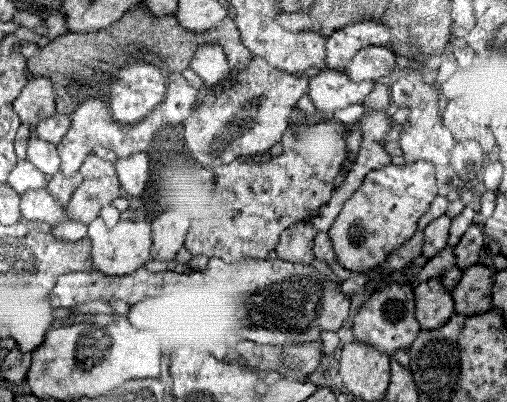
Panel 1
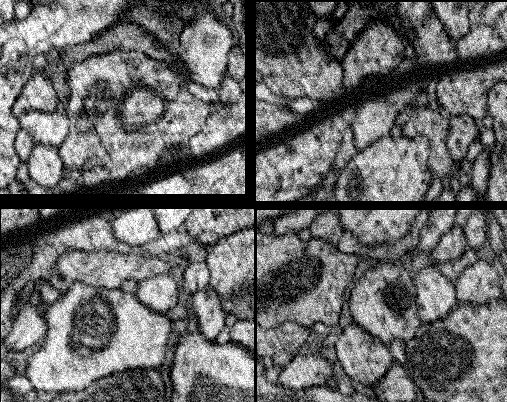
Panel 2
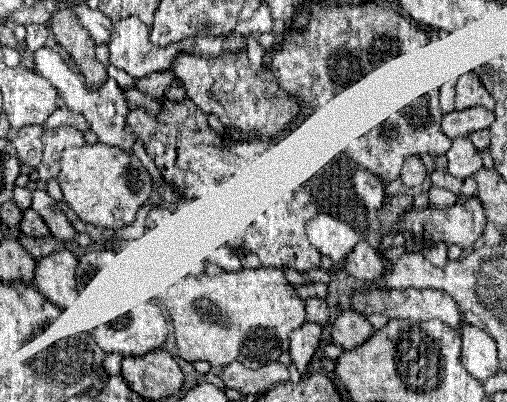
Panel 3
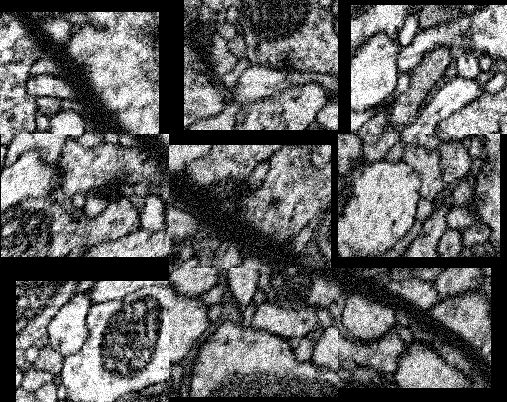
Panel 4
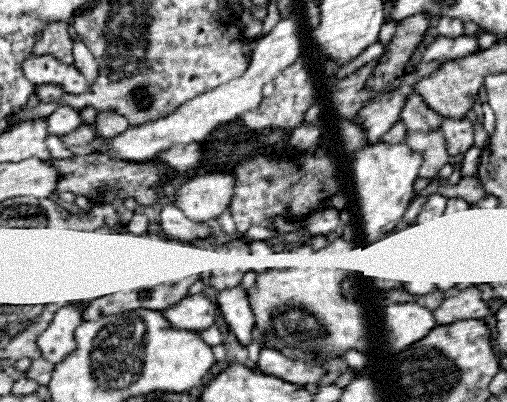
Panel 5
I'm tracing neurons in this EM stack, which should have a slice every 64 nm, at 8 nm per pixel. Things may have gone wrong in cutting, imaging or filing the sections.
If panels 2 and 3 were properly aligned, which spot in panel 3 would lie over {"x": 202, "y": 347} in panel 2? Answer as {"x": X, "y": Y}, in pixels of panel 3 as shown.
{"x": 315, "y": 386}

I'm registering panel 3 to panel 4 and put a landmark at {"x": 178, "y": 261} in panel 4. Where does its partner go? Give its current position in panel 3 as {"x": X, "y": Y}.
{"x": 356, "y": 299}

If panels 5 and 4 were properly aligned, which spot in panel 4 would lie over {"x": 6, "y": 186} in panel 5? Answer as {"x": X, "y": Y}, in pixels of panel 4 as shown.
{"x": 15, "y": 188}

